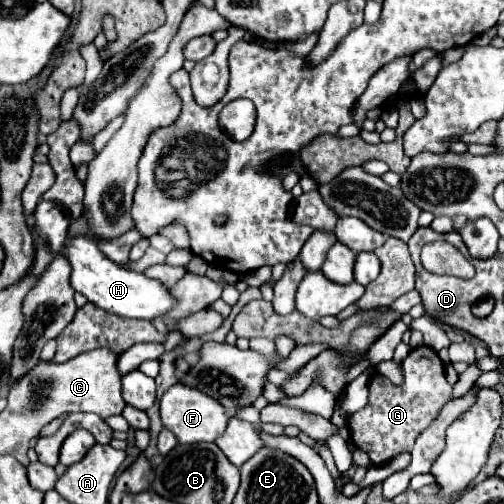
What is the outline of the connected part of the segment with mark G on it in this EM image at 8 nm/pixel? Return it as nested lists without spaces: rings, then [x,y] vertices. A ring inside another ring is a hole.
[[[427,346],[413,348],[401,366],[405,374],[403,386],[393,386],[385,376],[375,372],[369,382],[371,394],[367,406],[349,416],[351,440],[357,448],[367,452],[373,466],[385,464],[401,452],[411,452],[415,438],[437,418],[451,396],[451,384],[445,380],[445,366],[441,368],[441,358],[435,350]]]

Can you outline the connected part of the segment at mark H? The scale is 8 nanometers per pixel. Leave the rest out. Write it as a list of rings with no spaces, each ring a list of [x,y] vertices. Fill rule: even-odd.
[[[83,236],[67,238],[61,252],[69,264],[71,264],[71,278],[69,284],[75,292],[81,292],[87,296],[87,300],[111,314],[127,316],[127,318],[145,318],[153,320],[155,316],[163,316],[175,306],[175,298],[169,294],[167,288],[159,280],[151,280],[139,272],[125,270],[115,262],[109,262],[109,258],[97,248],[93,240],[87,240]]]

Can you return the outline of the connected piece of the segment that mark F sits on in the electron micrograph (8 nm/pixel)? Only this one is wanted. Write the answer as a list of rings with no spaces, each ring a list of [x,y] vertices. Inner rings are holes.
[[[185,384],[171,386],[161,398],[161,420],[167,430],[171,430],[181,444],[197,444],[197,442],[215,442],[227,428],[227,414],[217,400],[205,396],[201,390],[189,388]]]

